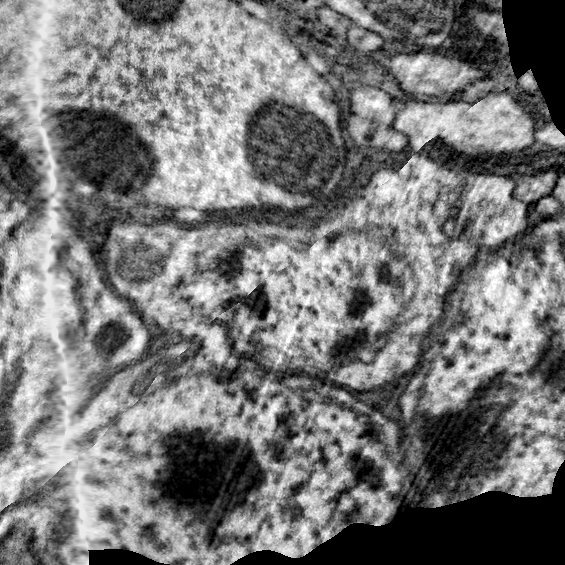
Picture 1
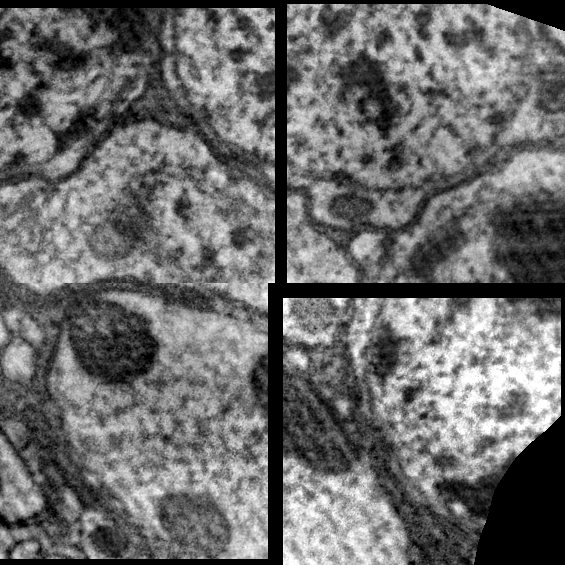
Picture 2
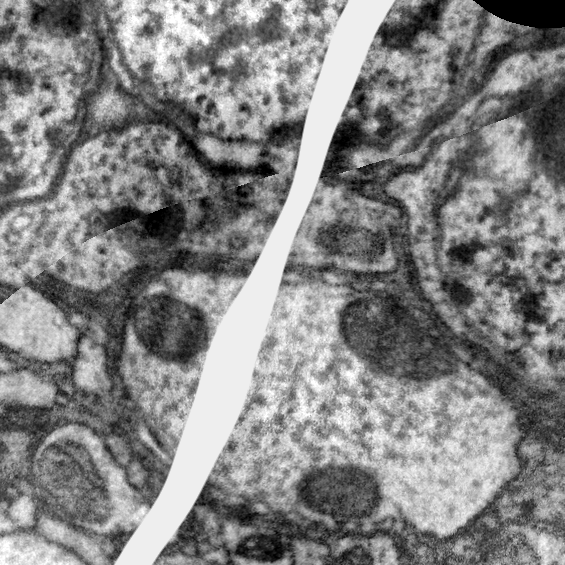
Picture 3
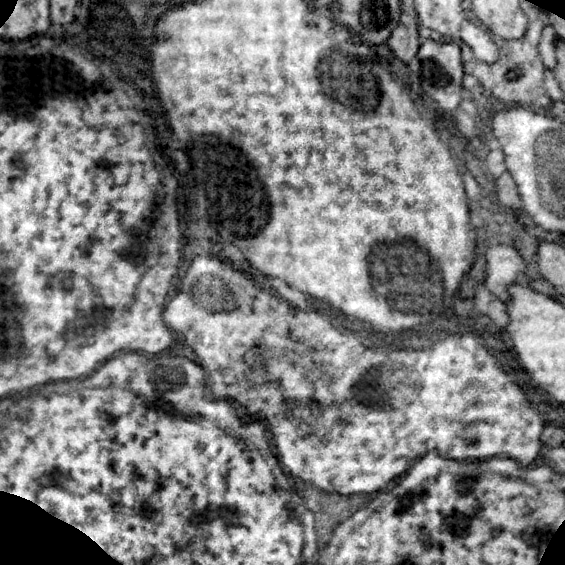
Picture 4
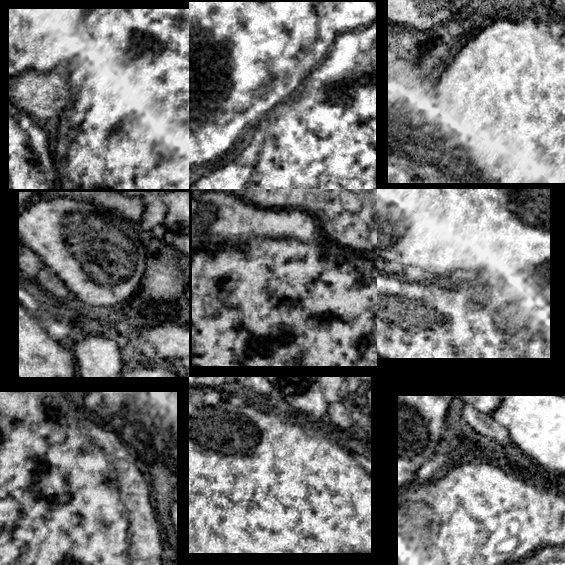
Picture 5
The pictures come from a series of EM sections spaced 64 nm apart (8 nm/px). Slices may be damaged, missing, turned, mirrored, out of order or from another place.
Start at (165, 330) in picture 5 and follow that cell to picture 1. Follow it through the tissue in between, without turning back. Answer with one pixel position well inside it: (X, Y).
(430, 74)

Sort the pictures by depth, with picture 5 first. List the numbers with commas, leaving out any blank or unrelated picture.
5, 3, 4, 2, 1

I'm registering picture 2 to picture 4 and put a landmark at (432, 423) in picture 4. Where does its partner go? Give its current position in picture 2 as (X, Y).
(64, 207)

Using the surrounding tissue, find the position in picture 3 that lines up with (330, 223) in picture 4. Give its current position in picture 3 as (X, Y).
(297, 360)

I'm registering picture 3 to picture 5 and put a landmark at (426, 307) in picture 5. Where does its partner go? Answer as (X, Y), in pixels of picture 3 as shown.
(314, 242)

